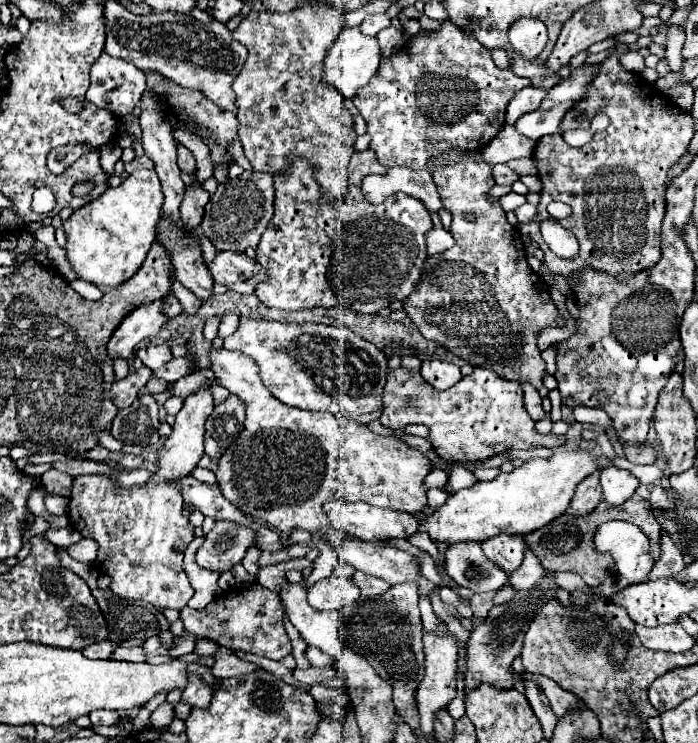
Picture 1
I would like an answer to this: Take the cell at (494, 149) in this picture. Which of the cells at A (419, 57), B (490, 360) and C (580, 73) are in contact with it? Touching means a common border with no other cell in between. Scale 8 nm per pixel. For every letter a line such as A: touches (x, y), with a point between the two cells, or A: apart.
A: touches (492, 139)
B: touches (484, 160)
C: touches (523, 135)

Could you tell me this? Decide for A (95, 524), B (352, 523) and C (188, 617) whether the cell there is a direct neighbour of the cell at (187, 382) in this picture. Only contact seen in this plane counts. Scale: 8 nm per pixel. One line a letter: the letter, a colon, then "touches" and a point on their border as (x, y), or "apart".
A: touches (196, 389)
B: apart
C: apart

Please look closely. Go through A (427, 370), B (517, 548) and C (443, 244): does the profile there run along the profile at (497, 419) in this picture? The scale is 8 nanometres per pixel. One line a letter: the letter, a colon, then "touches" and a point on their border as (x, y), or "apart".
A: touches (433, 386)
B: apart
C: apart

